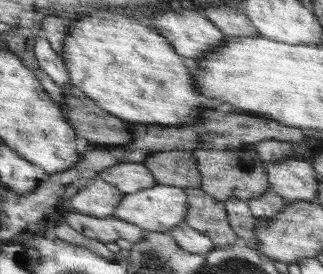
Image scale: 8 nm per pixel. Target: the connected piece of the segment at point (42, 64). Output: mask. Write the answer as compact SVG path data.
M35 37L34 52L39 67L51 79L61 87L72 87L71 78L69 78L69 72L67 72L67 66L63 64L61 56L53 51L47 38Z

